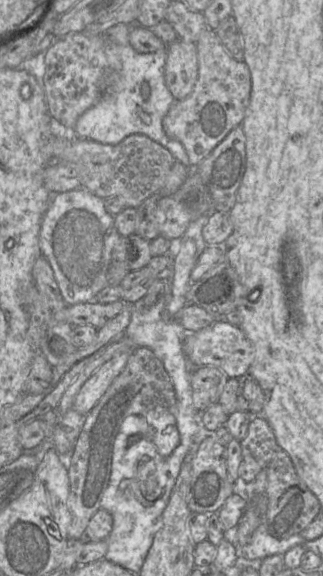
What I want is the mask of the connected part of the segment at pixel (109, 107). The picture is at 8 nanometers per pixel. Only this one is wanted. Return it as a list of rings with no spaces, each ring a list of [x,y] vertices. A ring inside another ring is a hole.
[[[117,24],[101,35],[106,39],[105,53],[109,65],[108,85],[104,91],[111,95],[108,101],[97,102],[78,118],[73,129],[75,136],[101,144],[116,145],[129,135],[145,135],[165,147],[188,169],[189,174],[191,165],[183,145],[170,138],[162,125],[163,118],[175,100],[165,82],[167,48],[153,53],[135,51],[129,42],[130,28],[126,24]],[[143,81],[150,85],[151,92],[148,99],[144,99],[141,95],[140,86]]]

